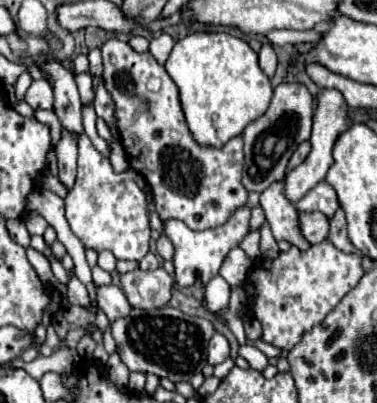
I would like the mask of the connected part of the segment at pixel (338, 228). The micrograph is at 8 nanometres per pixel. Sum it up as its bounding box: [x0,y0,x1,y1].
[328,210,358,254]

